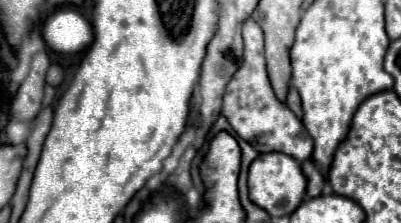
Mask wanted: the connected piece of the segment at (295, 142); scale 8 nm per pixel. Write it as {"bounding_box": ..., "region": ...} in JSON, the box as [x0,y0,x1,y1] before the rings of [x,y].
{"bounding_box":[222,19,314,163],"region":[[[248,19],[244,23],[242,35],[244,35],[244,65],[234,73],[232,81],[226,85],[222,113],[228,117],[232,129],[242,139],[246,139],[256,151],[260,153],[280,151],[294,157],[300,163],[312,159],[314,141],[310,139],[302,121],[296,119],[296,115],[276,99],[270,87],[264,65],[264,35],[260,25],[254,23],[254,19]]]}

